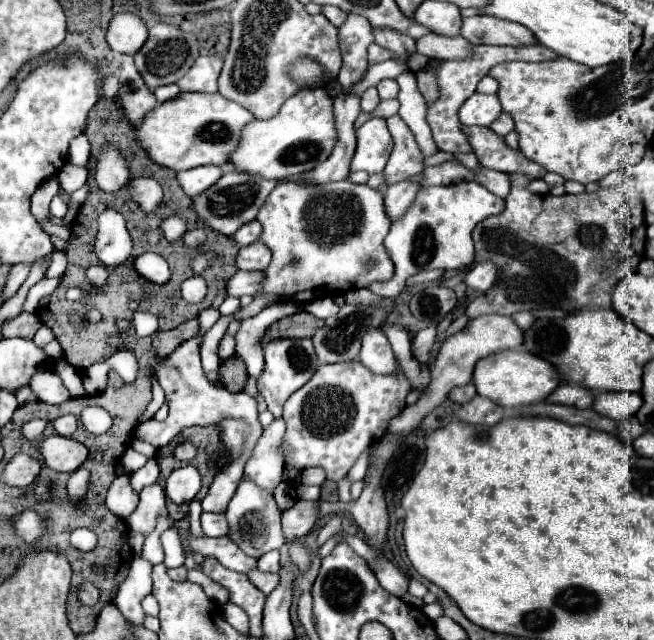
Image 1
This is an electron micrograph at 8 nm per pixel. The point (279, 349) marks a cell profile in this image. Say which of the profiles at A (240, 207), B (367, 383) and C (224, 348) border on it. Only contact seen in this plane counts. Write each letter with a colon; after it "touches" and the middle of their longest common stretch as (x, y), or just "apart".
A: apart
B: touches (303, 385)
C: apart

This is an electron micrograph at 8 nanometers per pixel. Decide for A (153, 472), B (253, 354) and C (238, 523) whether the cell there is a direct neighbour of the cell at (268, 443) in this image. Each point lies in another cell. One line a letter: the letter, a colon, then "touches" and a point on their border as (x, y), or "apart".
A: apart
B: apart
C: touches (258, 486)

